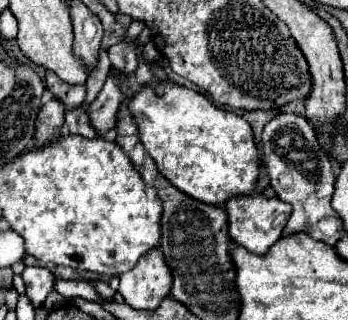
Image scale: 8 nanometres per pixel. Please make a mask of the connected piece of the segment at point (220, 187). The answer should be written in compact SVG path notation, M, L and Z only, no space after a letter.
M164 82L164 96L158 96L154 86L144 86L134 98L130 100L130 110L140 128L140 140L146 152L154 158L158 170L184 194L194 200L206 202L210 206L226 204L230 198L236 196L250 196L256 190L258 174L260 174L260 154L254 144L254 134L250 124L222 108L216 108L206 96L196 90Z

